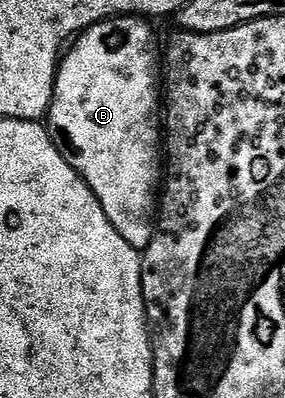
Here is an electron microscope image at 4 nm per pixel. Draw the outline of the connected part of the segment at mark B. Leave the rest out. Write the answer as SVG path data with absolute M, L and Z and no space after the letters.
M112 16L111 19L102 20L100 24L95 24L82 33L66 49L66 52L68 51L67 57L65 57L65 52L62 59L58 61L53 98L45 117L45 127L50 132L51 139L55 141L55 144L61 150L61 154L69 162L69 166L73 166L73 170L77 170L79 177L91 187L93 194L101 202L109 222L117 230L117 234L121 234L121 238L125 238L125 242L129 242L129 246L140 250L146 250L155 237L157 231L157 197L161 192L161 64L160 61L159 64L155 61L155 36L151 33L151 28L147 24L150 23L138 16Z

